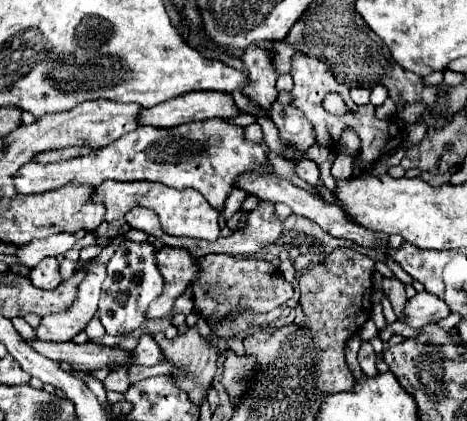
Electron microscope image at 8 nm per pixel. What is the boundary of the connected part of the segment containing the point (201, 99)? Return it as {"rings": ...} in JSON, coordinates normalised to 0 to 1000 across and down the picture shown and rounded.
{"rings":[[[396,221],[366,240],[340,245],[310,268],[298,268],[298,297],[323,297],[362,306],[392,292],[456,283],[456,278],[503,278],[507,249],[486,221]]]}

